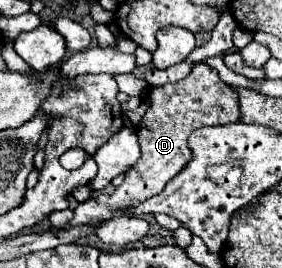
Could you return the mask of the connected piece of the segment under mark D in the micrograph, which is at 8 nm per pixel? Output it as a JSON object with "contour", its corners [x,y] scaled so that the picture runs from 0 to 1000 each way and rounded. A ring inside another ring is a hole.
{"contour":[[[699,235],[670,287],[656,287],[649,302],[628,302],[613,317],[535,325],[521,347],[521,377],[535,392],[507,429],[500,459],[479,474],[500,541],[500,593],[450,638],[443,675],[394,728],[344,728],[309,743],[301,757],[280,757],[280,772],[259,787],[266,810],[223,854],[316,840],[323,825],[365,832],[379,817],[436,802],[443,787],[479,780],[493,757],[571,720],[585,690],[635,646],[635,631],[663,616],[663,601],[677,593],[663,511],[691,481],[720,466],[798,466],[848,451],[840,347],[777,295],[777,272],[755,250],[727,235]]]}

